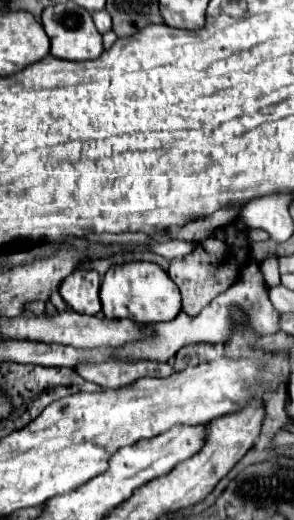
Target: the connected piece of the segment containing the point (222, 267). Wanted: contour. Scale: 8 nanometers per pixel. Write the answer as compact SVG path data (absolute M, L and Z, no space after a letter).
M234 221L226 227L218 227L208 239L196 243L196 249L182 259L172 259L168 275L178 285L182 293L182 311L188 315L198 315L216 295L226 291L232 283L238 281L242 267L250 257L250 245L246 241L248 229Z

